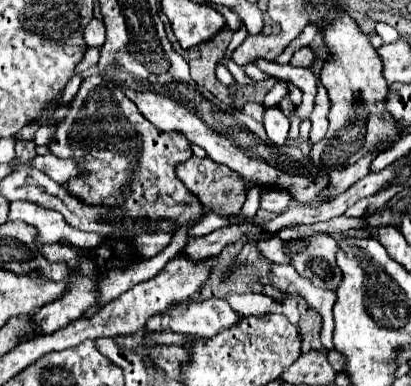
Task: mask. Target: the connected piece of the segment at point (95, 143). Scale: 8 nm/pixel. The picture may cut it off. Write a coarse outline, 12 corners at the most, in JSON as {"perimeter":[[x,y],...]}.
{"perimeter":[[100,75],[48,145],[76,199],[130,219],[200,219],[176,177],[190,141]]}

